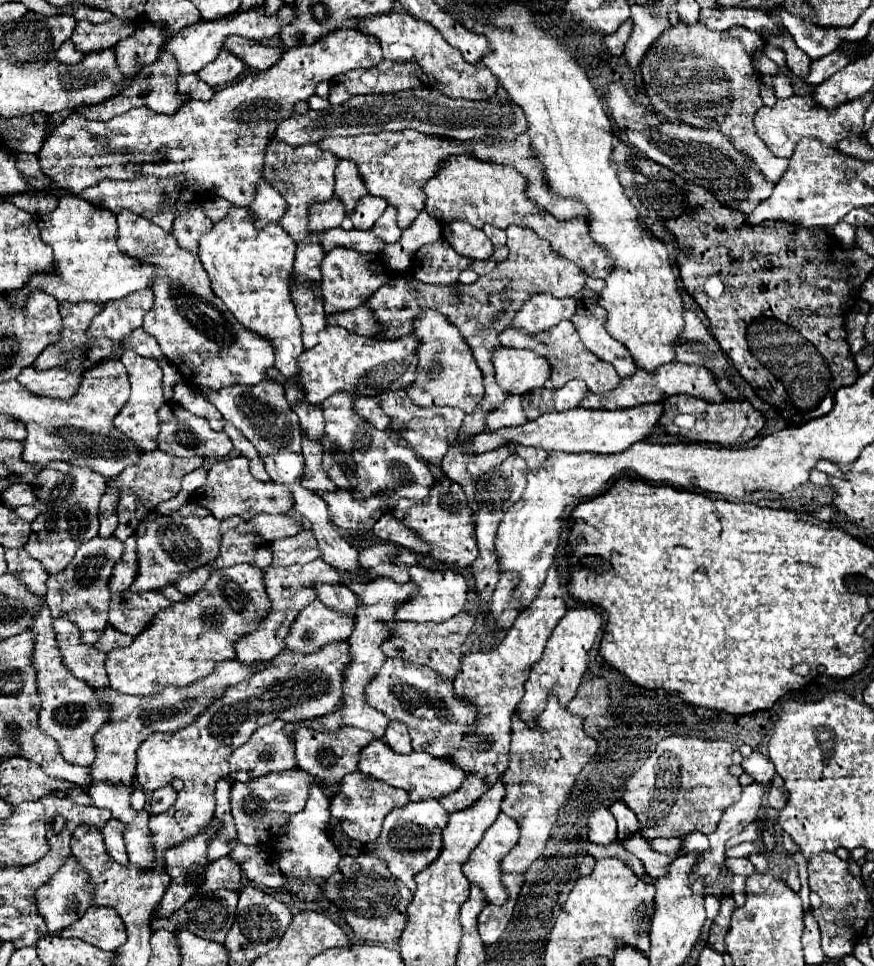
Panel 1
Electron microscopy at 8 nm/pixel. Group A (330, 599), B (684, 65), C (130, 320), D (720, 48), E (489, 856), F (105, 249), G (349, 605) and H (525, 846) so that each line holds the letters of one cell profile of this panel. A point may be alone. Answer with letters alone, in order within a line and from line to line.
A G
B D
C
E
F
H

